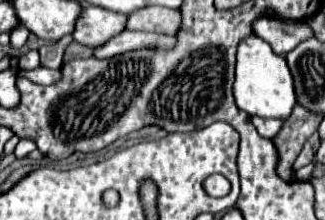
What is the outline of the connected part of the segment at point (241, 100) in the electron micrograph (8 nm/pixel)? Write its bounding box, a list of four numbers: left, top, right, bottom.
[235,35,297,119]

